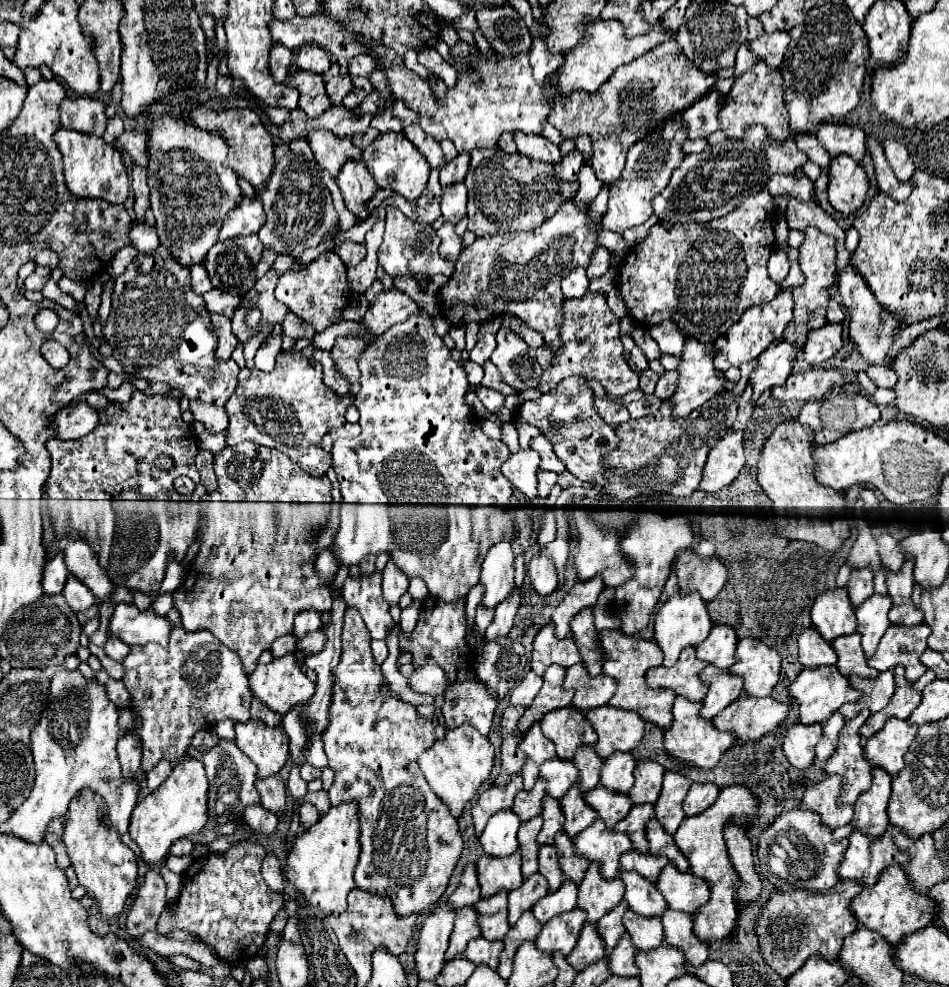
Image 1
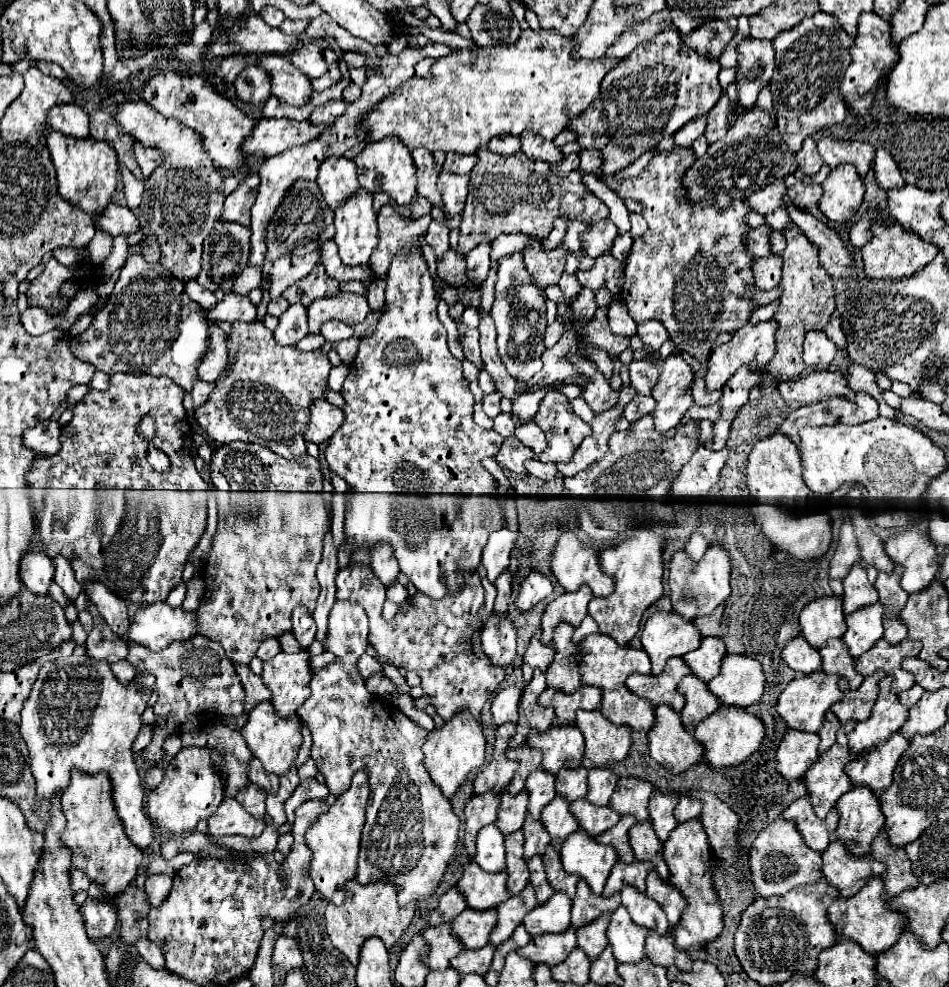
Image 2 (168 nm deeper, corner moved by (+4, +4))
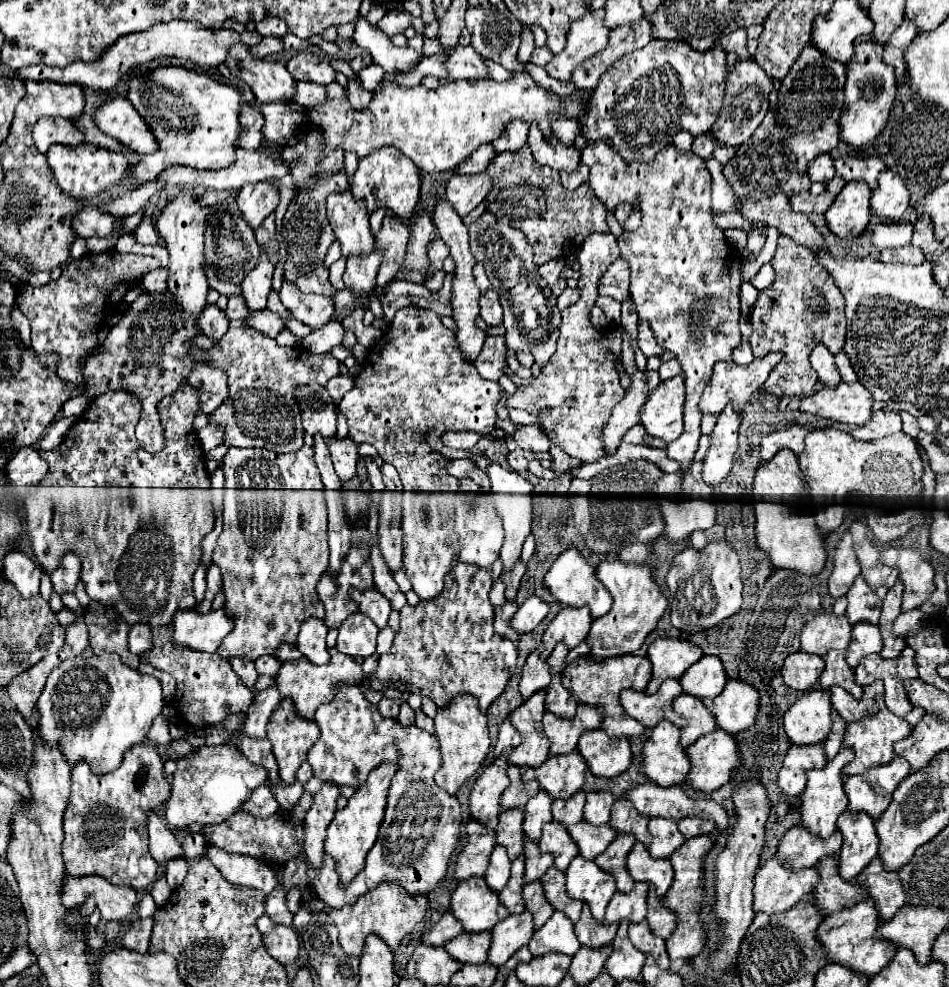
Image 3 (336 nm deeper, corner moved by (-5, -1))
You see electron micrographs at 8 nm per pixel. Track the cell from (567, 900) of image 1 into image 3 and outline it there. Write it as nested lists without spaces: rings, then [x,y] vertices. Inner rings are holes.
[[[555,912],[541,926],[541,930],[535,930],[529,942],[529,950],[533,952],[533,956],[543,956],[547,952],[563,952],[573,956],[579,950],[579,946],[581,944],[577,940],[575,926],[563,912]]]

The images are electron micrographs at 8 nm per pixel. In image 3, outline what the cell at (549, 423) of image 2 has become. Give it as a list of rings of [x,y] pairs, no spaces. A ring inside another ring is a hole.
[[[551,446],[549,454],[553,454],[553,468],[555,468],[559,473],[563,473],[569,469],[577,468],[582,464],[581,460],[570,457],[557,446]]]

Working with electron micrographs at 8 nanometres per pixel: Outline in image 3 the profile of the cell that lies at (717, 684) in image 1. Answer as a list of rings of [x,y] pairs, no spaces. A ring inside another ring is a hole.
[[[677,696],[673,700],[673,710],[687,718],[687,726],[681,730],[681,746],[691,746],[699,736],[705,736],[715,730],[713,716],[709,716],[703,700],[695,696]]]

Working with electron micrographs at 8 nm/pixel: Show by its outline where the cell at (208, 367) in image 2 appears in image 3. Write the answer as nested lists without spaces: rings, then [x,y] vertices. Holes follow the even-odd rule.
[[[197,364],[189,376],[189,384],[199,392],[201,410],[205,414],[211,414],[227,398],[225,372],[211,364]]]

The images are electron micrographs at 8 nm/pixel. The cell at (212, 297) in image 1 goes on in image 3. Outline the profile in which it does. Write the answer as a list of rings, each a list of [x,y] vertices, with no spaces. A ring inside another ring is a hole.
[[[261,310],[261,312],[249,312],[249,316],[245,318],[245,322],[253,328],[253,330],[259,330],[261,334],[269,336],[269,338],[275,338],[279,330],[283,330],[283,320],[271,312],[271,310]]]

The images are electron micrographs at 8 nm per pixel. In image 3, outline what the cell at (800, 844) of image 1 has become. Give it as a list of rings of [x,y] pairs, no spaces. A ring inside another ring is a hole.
[[[773,856],[755,872],[753,910],[763,910],[767,914],[785,912],[795,906],[799,898],[813,892],[817,880],[819,876],[815,868],[785,868],[785,864]]]

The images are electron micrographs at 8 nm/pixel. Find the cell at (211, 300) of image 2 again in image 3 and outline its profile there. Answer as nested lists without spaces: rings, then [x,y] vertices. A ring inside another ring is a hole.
[[[207,304],[205,312],[197,318],[197,324],[205,336],[213,336],[215,340],[219,340],[229,328],[229,320],[225,320],[225,314],[217,304]]]

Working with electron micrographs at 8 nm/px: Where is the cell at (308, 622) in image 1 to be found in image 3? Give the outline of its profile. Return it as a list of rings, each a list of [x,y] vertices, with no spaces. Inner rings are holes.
[[[317,618],[305,620],[305,624],[301,624],[301,632],[297,636],[295,646],[313,664],[327,664],[329,652],[325,646],[325,636],[327,636],[327,628],[323,620],[317,620]]]

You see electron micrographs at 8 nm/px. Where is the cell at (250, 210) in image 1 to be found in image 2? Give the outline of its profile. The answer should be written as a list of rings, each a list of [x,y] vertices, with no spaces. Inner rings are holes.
[[[248,173],[240,181],[240,185],[226,197],[224,209],[222,209],[222,217],[226,221],[234,221],[240,225],[250,223],[250,209],[258,195],[258,183],[260,183],[258,173]]]

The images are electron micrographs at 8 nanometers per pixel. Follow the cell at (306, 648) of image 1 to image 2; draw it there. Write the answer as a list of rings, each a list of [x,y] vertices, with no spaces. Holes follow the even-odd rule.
[[[284,633],[284,635],[280,635],[278,641],[280,641],[280,645],[282,645],[280,649],[282,649],[284,653],[296,653],[296,651],[302,651],[300,643],[294,641],[294,635],[292,635],[292,633]]]

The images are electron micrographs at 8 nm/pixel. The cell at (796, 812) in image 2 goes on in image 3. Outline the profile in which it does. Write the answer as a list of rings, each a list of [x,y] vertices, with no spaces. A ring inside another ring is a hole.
[[[801,824],[789,828],[779,842],[777,858],[789,868],[809,868],[815,866],[823,856],[837,854],[841,848],[841,832],[833,832],[829,838],[813,836],[813,832],[805,832]]]

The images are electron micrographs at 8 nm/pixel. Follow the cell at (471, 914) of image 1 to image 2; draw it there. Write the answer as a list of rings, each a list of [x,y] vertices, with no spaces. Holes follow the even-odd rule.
[[[442,923],[440,927],[434,927],[434,929],[428,927],[422,937],[430,947],[428,955],[424,955],[422,959],[424,959],[426,967],[432,971],[448,969],[450,959],[454,959],[460,951],[464,951],[464,947],[460,947],[460,943],[456,943],[456,939],[452,939],[450,923]]]

